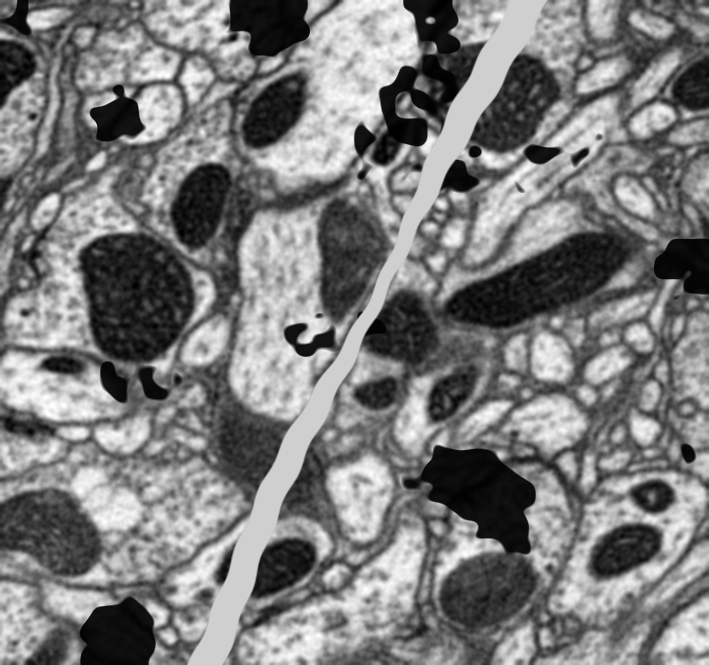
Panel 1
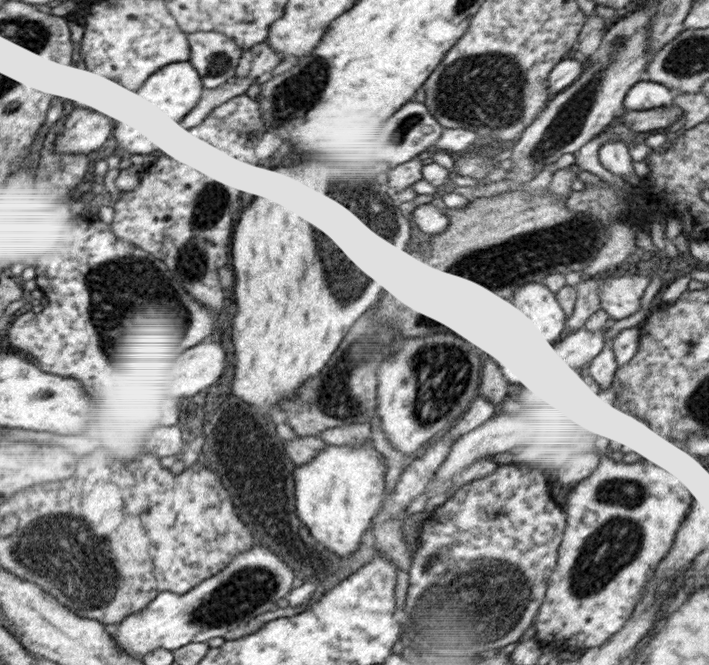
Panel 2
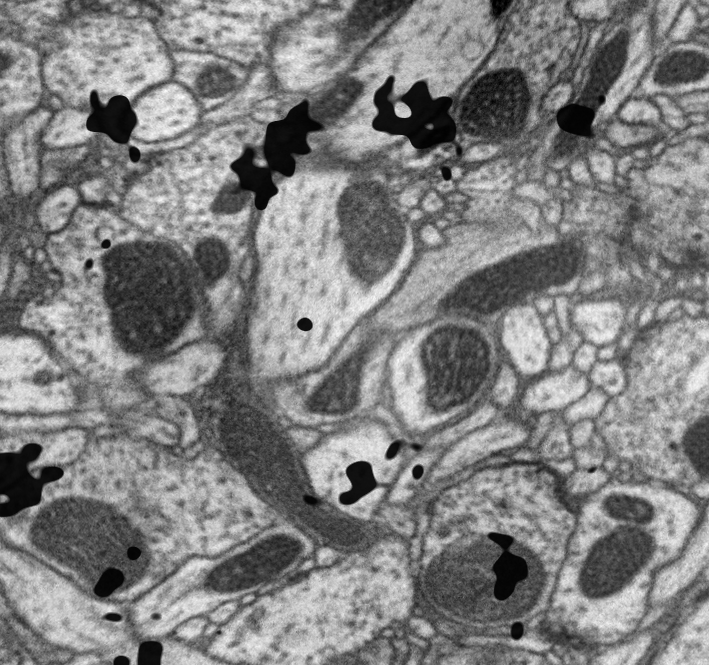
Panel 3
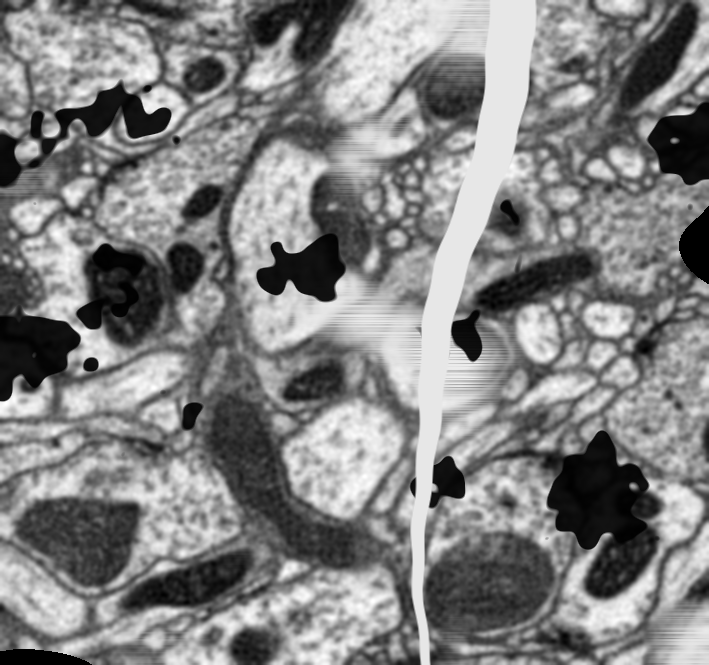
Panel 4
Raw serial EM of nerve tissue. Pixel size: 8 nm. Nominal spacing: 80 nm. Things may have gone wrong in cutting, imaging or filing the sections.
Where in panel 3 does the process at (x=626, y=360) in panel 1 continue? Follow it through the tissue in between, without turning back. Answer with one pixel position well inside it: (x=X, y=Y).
(x=557, y=392)

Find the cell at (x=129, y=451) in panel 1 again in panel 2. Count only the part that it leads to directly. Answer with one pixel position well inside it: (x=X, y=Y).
(x=117, y=319)

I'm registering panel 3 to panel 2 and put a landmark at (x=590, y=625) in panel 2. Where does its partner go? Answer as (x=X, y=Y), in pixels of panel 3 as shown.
(x=603, y=621)

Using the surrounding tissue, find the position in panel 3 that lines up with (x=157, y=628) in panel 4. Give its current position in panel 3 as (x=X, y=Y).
(x=196, y=620)

